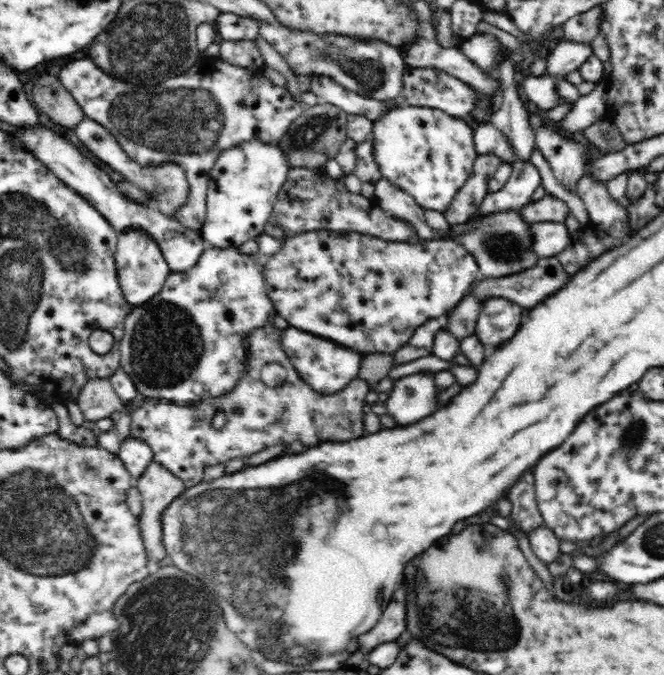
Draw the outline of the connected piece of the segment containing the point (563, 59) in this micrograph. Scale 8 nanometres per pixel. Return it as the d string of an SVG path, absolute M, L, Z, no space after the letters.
M562 40L555 47L550 48L545 74L565 77L570 72L579 70L592 55L589 43Z

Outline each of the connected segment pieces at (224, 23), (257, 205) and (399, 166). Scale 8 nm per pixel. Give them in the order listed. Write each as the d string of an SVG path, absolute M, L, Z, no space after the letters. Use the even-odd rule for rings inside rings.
M221 13L214 21L221 41L255 40L260 35L258 21L234 13Z
M251 141L223 151L210 170L206 218L199 230L204 242L218 248L239 247L264 233L289 170L288 159L278 144Z
M398 106L373 122L374 157L383 178L410 194L424 209L444 212L472 174L477 154L475 130L443 110Z

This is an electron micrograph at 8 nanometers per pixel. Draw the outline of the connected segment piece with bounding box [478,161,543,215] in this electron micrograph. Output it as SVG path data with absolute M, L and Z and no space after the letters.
M517 161L512 165L512 172L506 185L498 191L489 193L478 206L482 215L498 211L518 211L531 202L531 196L542 185L538 169L529 162Z

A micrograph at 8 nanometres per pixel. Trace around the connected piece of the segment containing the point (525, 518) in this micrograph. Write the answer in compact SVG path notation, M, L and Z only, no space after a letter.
M526 470L516 486L506 494L510 500L511 516L514 524L524 533L544 525L543 516L538 508L535 493L535 478L532 470Z

